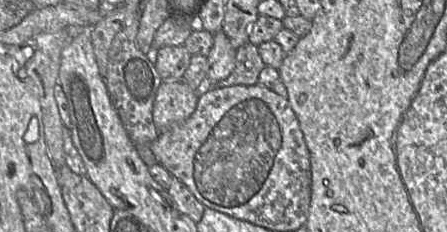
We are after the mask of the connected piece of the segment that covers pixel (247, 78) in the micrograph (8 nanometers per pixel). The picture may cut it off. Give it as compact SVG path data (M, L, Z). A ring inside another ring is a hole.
M247 42L236 49L235 68L225 79L212 84L212 87L232 85L255 85L261 70L265 67L258 46Z

